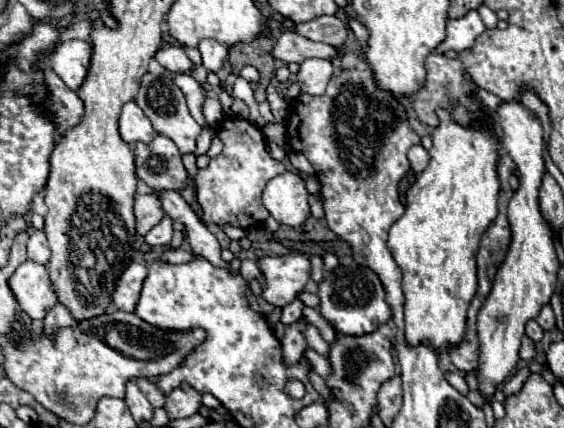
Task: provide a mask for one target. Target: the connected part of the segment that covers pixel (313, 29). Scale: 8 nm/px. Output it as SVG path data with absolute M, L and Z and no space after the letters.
M320 16L316 20L298 24L296 32L308 40L340 46L346 40L348 28L346 28L346 22L342 22L338 16Z

